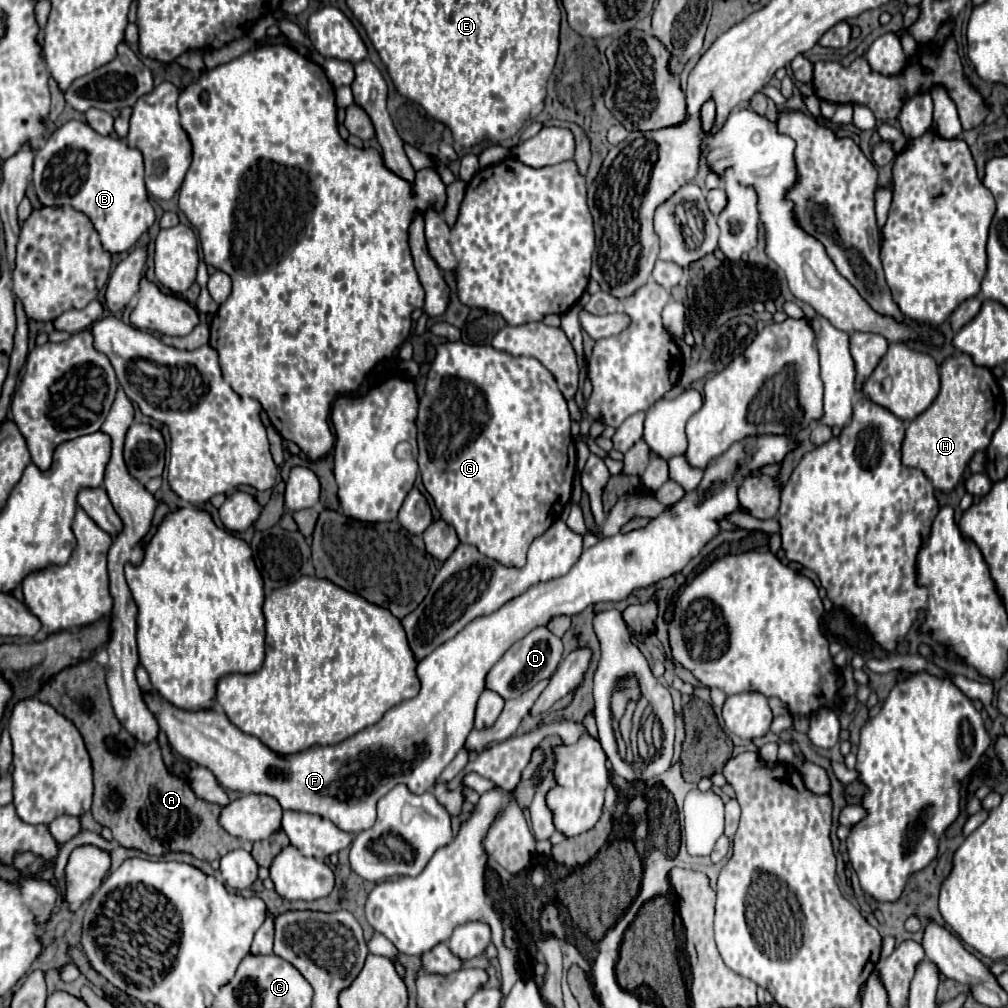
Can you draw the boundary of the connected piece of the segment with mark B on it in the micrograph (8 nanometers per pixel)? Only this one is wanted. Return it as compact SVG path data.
M68 121L46 139L44 147L34 157L32 181L42 205L72 207L84 213L98 231L104 251L108 251L110 255L128 251L154 223L154 209L148 201L148 191L144 185L142 153L128 147L124 139L118 139L114 135L98 135L90 125L82 121Z

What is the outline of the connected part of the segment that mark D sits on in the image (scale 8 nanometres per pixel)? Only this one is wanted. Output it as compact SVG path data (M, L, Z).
M536 627L530 631L522 641L516 641L502 659L492 667L492 671L486 677L486 687L500 693L504 699L512 699L524 693L524 685L536 685L542 679L550 679L550 675L556 671L558 661L562 657L562 639L556 637L546 627Z

